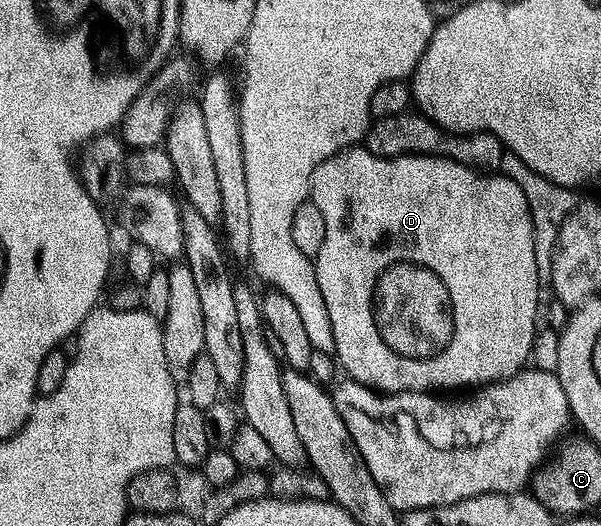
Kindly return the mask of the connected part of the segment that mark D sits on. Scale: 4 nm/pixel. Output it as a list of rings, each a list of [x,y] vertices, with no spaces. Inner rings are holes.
[[[351,147],[346,151],[340,152],[338,155],[318,164],[315,166],[313,172],[311,172],[311,191],[309,194],[309,200],[317,207],[317,211],[321,211],[321,215],[325,215],[325,243],[321,243],[320,253],[313,259],[315,267],[315,278],[319,284],[319,290],[323,296],[323,302],[327,308],[327,314],[331,320],[331,326],[333,327],[333,335],[335,336],[335,352],[334,356],[339,357],[339,361],[343,364],[343,369],[348,378],[353,381],[360,381],[363,385],[369,385],[376,391],[382,391],[385,393],[410,393],[412,391],[443,391],[446,385],[475,385],[471,387],[483,387],[488,383],[494,383],[497,381],[506,381],[509,377],[514,377],[516,373],[520,372],[528,364],[531,355],[531,344],[535,341],[535,334],[537,332],[537,324],[535,325],[535,316],[539,313],[539,265],[535,262],[535,245],[531,242],[531,233],[527,230],[527,221],[523,216],[529,213],[529,206],[525,195],[521,191],[521,187],[517,187],[515,181],[511,181],[502,175],[484,175],[482,172],[476,171],[466,165],[459,164],[458,161],[452,161],[450,157],[446,155],[376,155],[371,152],[367,147]],[[486,209],[491,209],[491,213],[495,217],[483,217],[483,212]],[[403,271],[403,277],[401,277],[401,293],[405,293],[405,297],[391,297],[389,299],[389,305],[393,309],[393,313],[397,313],[393,317],[393,325],[389,329],[389,333],[403,333],[403,353],[399,353],[397,349],[393,349],[391,345],[387,343],[381,343],[381,339],[377,337],[375,333],[375,327],[371,323],[371,315],[369,315],[369,291],[371,291],[371,285],[373,283],[387,283],[387,273],[401,273]]]

